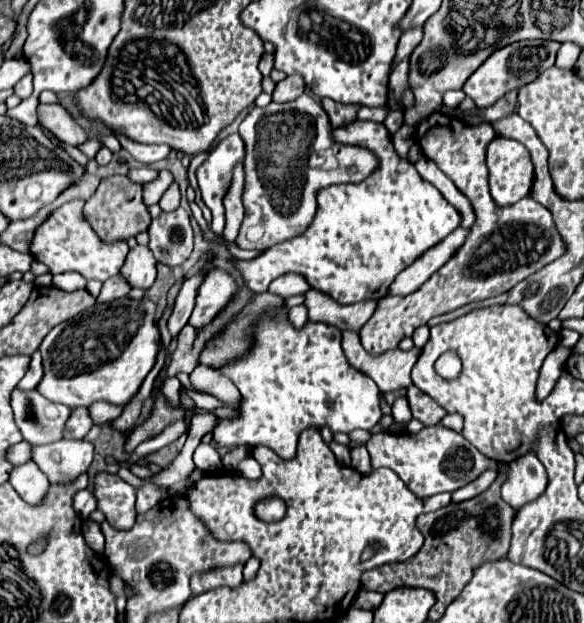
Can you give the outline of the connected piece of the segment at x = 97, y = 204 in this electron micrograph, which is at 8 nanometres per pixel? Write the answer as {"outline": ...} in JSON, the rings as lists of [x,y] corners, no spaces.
{"outline":[[[119,174],[101,180],[97,192],[85,202],[83,214],[93,226],[93,230],[97,230],[99,238],[105,242],[129,240],[131,236],[145,232],[151,222],[147,206],[143,204],[143,198],[141,198],[141,184],[135,184],[127,176],[119,176]]]}

